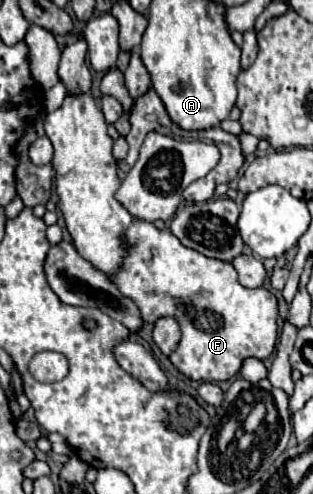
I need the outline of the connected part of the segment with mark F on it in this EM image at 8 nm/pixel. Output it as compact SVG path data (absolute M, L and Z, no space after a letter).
M136 219L126 231L128 255L124 259L122 271L112 279L122 291L122 295L138 303L146 323L154 323L158 317L172 315L182 327L182 339L176 351L170 355L170 361L192 381L226 381L232 377L232 371L238 371L246 355L256 359L266 359L272 355L278 339L278 301L264 287L248 289L238 283L236 269L232 263L206 257L190 247L184 247L170 231L160 231L148 221Z

